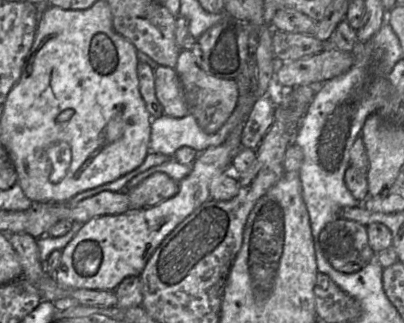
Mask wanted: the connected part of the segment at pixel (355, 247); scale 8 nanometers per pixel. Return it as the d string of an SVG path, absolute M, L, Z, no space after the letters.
M338 218L319 235L319 245L331 266L342 273L355 273L377 256L368 243L367 227Z

